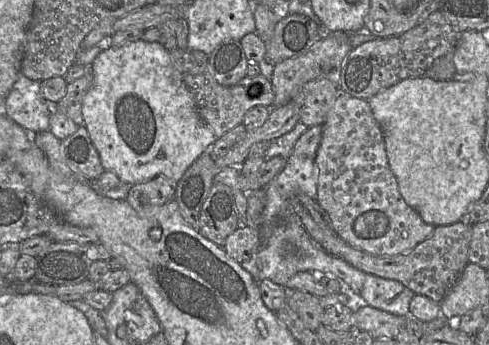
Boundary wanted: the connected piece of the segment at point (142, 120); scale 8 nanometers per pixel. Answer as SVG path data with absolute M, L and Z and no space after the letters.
M140 39L120 47L108 47L97 55L91 64L91 69L93 72L93 83L85 94L81 106L83 125L88 132L93 146L98 152L103 168L113 171L120 180L126 184L133 185L145 182L156 176L164 176L171 181L178 182L186 169L217 139L212 129L199 115L191 92L188 90L181 75L172 64L169 51L160 43L146 42Z

